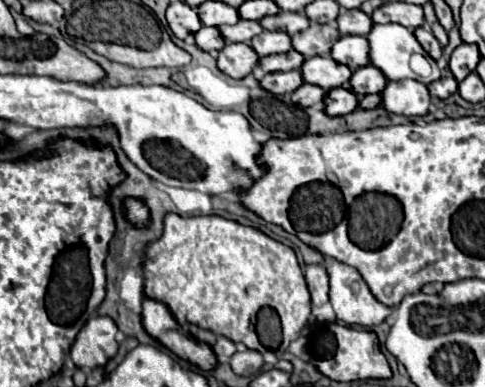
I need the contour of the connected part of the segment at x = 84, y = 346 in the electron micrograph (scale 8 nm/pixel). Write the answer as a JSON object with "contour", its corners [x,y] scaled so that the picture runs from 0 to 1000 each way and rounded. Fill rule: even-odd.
{"contour":[[[192,819],[167,845],[146,897],[146,928],[167,953],[212,948],[237,912],[241,840],[225,819]]]}

